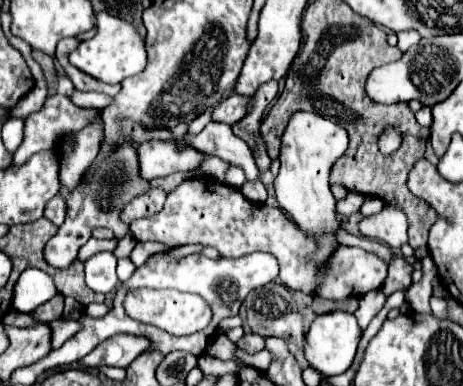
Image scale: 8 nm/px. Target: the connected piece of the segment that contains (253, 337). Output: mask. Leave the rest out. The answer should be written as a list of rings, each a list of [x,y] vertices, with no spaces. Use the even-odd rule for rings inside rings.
[[[245,334],[245,336],[237,342],[237,346],[239,346],[241,350],[245,350],[247,354],[255,354],[255,352],[261,352],[261,350],[265,348],[263,342],[265,342],[265,338],[259,336],[259,334]]]

